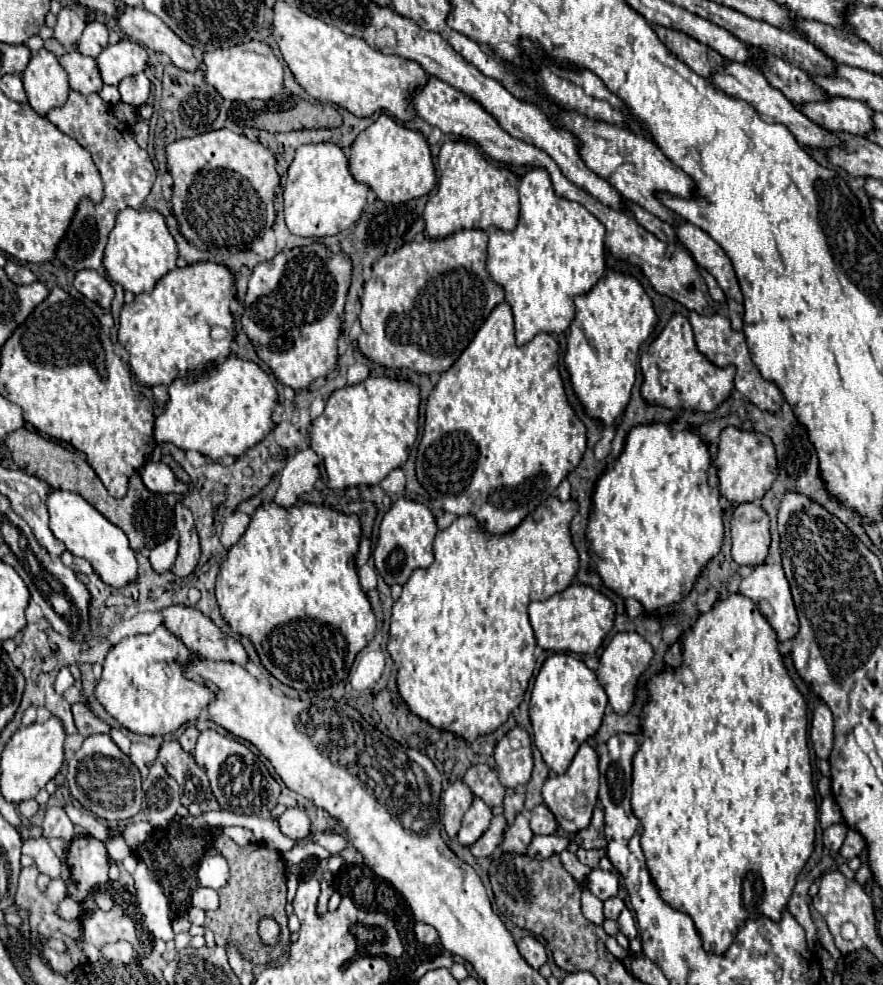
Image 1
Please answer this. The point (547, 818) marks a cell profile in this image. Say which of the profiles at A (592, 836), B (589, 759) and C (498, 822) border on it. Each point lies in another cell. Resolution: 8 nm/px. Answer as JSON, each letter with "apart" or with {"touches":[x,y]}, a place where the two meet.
{"A":"apart","B":{"touches":[553,815]},"C":"apart"}

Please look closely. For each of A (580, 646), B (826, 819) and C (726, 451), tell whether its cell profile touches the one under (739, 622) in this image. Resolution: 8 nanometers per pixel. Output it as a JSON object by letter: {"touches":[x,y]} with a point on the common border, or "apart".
{"A":"apart","B":{"touches":[817,814]},"C":"apart"}

